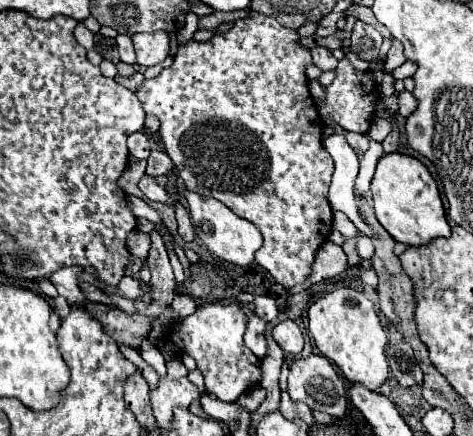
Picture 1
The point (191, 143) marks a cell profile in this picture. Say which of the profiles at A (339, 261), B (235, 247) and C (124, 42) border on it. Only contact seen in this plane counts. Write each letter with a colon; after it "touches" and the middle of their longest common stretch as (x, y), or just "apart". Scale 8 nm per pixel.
A: touches (311, 266)
B: touches (235, 214)
C: apart

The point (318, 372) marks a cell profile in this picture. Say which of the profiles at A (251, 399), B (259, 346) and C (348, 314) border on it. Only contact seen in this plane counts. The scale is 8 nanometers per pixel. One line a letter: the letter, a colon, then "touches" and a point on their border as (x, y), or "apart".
A: apart
B: apart
C: touches (328, 359)

